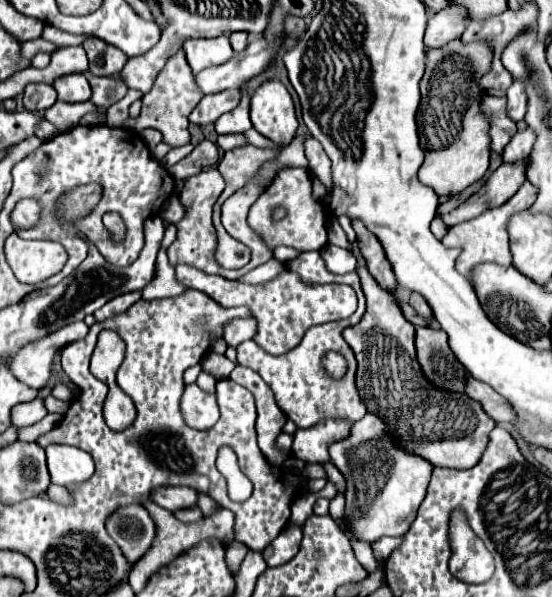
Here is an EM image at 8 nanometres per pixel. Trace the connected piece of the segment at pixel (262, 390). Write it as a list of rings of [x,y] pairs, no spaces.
[[[235,367],[231,373],[231,379],[253,393],[255,405],[257,405],[259,447],[267,455],[269,463],[281,467],[289,459],[289,455],[279,449],[277,437],[281,435],[283,425],[287,423],[287,417],[275,403],[275,395],[271,387],[253,369],[247,369],[247,367]]]

